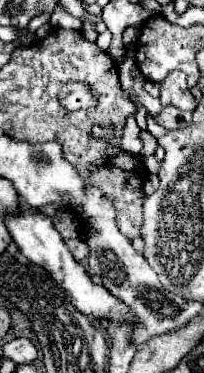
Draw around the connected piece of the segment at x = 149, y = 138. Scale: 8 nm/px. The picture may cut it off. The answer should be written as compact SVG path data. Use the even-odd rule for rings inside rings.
M142 131L142 133L140 133L140 137L142 137L142 141L144 141L142 157L148 157L148 155L152 155L152 153L156 151L156 147L158 147L158 143L156 143L156 137L154 137L150 131Z

